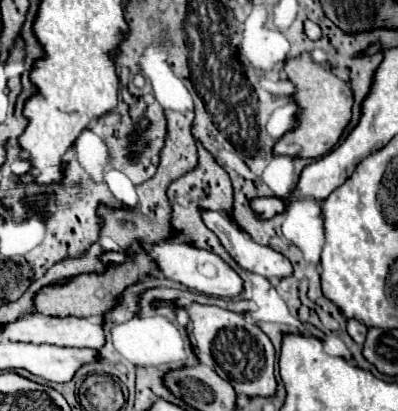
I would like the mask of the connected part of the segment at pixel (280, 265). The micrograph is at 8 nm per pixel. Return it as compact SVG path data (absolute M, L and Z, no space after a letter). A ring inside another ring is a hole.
M200 209L200 215L204 225L212 233L216 233L224 249L246 271L258 273L262 277L286 277L292 273L292 265L284 255L280 255L268 245L252 241L224 213L212 209Z

